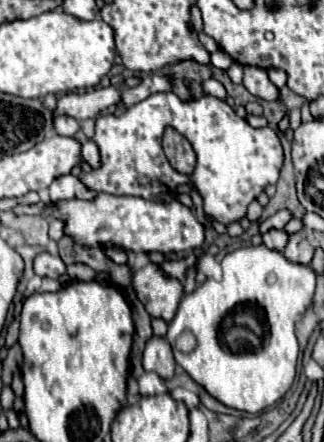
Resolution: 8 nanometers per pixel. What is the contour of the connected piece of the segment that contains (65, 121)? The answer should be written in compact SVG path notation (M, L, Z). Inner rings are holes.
M55 116L55 130L63 136L73 136L81 128L81 122L71 116Z

